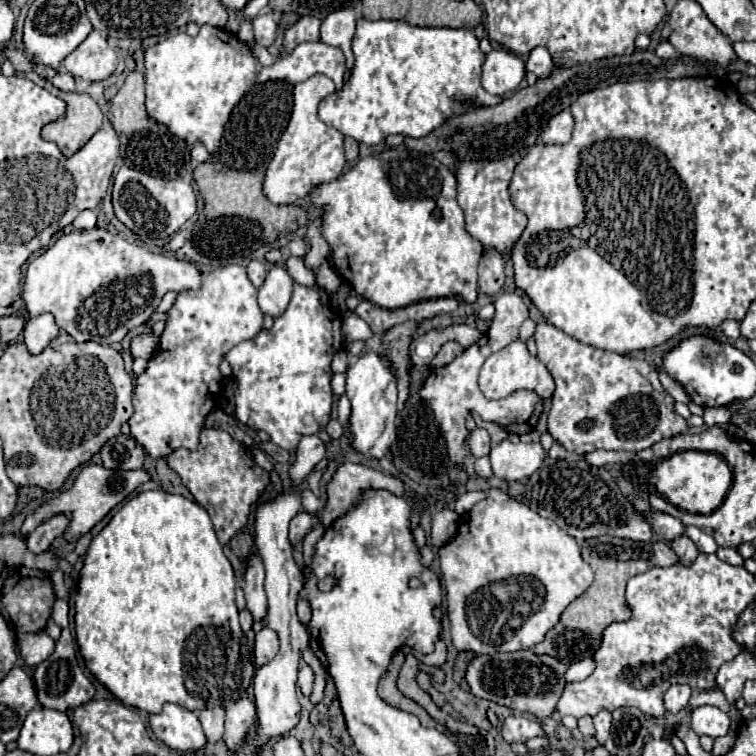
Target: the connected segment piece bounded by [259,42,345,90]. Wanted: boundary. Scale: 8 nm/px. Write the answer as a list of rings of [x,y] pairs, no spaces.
[[[303,42],[293,52],[281,54],[281,58],[271,66],[261,68],[259,82],[287,80],[291,84],[297,84],[313,74],[329,76],[339,90],[345,76],[345,58],[341,50],[321,42]]]

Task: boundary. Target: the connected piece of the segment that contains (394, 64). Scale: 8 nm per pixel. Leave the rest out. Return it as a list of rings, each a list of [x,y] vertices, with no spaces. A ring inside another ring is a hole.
[[[359,18],[353,36],[353,54],[355,68],[347,84],[343,86],[339,96],[333,94],[329,100],[323,102],[323,110],[327,112],[319,114],[319,118],[341,134],[351,136],[367,146],[381,144],[389,134],[403,134],[411,138],[427,136],[431,130],[441,126],[451,114],[467,112],[463,100],[469,100],[473,96],[479,98],[481,106],[497,106],[503,100],[503,96],[491,96],[481,90],[481,64],[485,60],[485,54],[479,50],[479,40],[469,28],[419,28],[409,26],[403,20],[371,22]]]

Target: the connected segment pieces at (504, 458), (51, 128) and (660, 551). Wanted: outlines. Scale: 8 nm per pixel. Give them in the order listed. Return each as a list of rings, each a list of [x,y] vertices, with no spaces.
[[[503,440],[499,446],[491,448],[489,456],[491,456],[493,474],[505,482],[527,480],[547,460],[547,452],[539,442],[515,444],[511,440]]]
[[[49,82],[45,84],[47,90],[51,90],[55,96],[61,96],[61,100],[67,102],[67,116],[65,120],[57,120],[53,124],[47,124],[41,130],[41,136],[61,150],[65,158],[71,158],[75,152],[79,152],[91,136],[101,128],[103,112],[99,104],[87,96],[77,92],[61,92],[53,88]]]
[[[599,536],[597,540],[585,540],[583,542],[583,558],[589,562],[589,566],[595,572],[593,584],[587,588],[585,594],[581,594],[577,600],[573,600],[565,612],[561,614],[561,620],[557,626],[553,626],[545,640],[533,646],[533,652],[537,656],[553,656],[561,662],[571,660],[583,660],[591,658],[593,652],[601,646],[603,632],[613,622],[623,622],[631,618],[631,610],[625,604],[625,584],[629,578],[651,570],[653,566],[673,566],[677,564],[677,556],[671,550],[671,546],[663,540],[659,542],[633,542],[633,540],[621,540],[611,536]]]

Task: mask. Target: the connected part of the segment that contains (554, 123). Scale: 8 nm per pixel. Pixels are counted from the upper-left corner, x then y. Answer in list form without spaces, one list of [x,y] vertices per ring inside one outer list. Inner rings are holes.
[[[563,110],[547,122],[545,130],[541,132],[541,140],[545,144],[565,144],[571,140],[571,132],[573,132],[573,116],[569,110]]]

